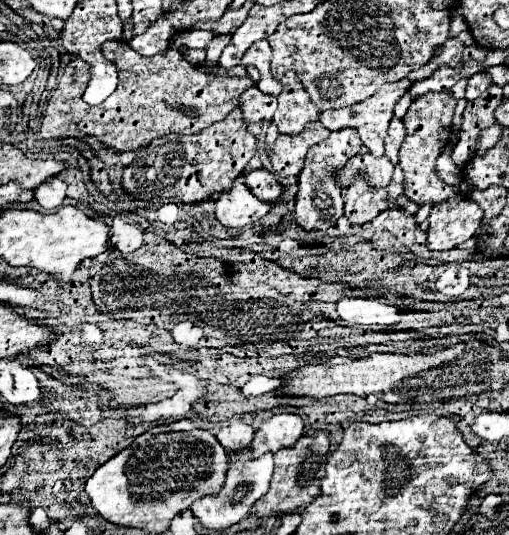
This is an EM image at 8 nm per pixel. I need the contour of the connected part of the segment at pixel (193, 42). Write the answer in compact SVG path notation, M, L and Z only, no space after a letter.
M187 30L187 32L181 32L171 44L175 44L177 48L181 46L187 46L187 48L201 48L205 50L205 46L213 40L213 36L217 36L217 32L211 32L211 30Z

